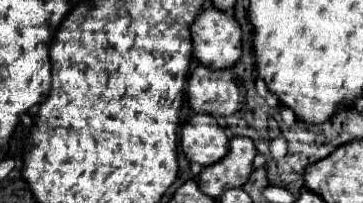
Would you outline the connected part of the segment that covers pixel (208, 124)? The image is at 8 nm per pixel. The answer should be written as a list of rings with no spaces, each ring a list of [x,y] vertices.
[[[193,115],[181,129],[181,149],[191,163],[213,165],[227,153],[227,135],[213,115]]]

